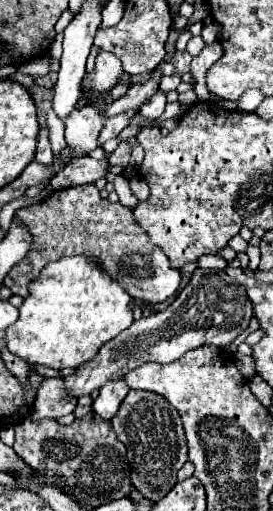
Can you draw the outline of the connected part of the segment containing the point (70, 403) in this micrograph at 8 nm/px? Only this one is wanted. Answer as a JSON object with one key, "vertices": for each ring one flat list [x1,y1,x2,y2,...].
{"vertices":[[45,377,37,387,37,397,33,403,33,419,59,419,69,415,77,405,77,399,67,395,63,387,63,379,59,377]]}

